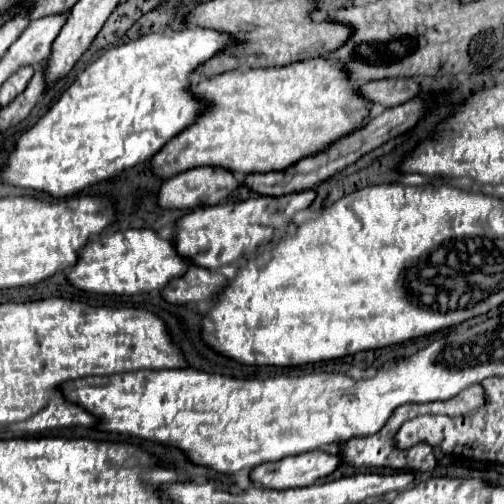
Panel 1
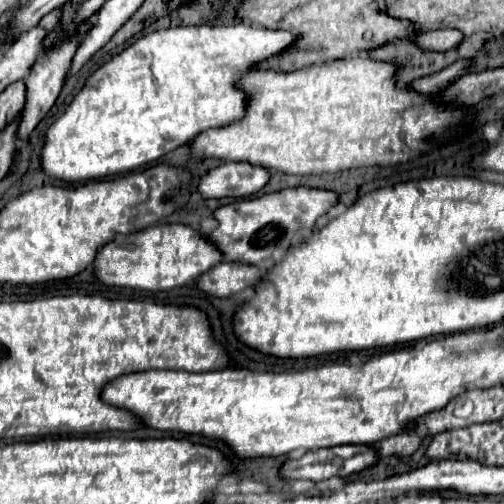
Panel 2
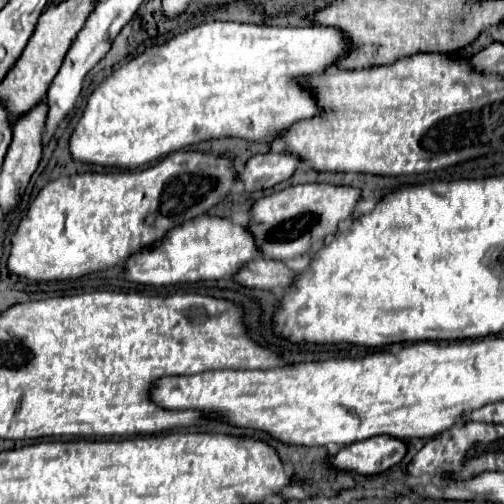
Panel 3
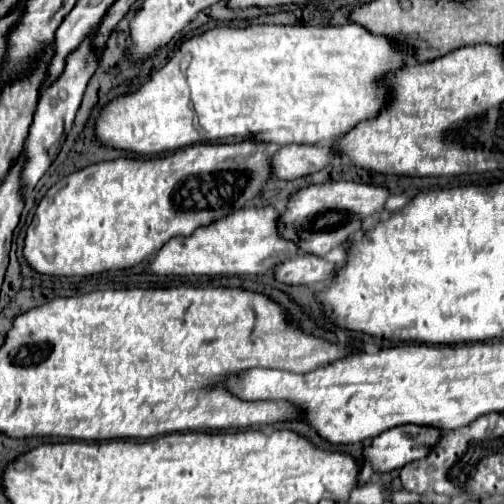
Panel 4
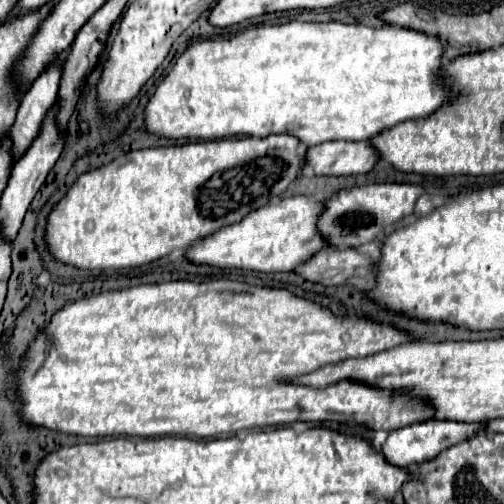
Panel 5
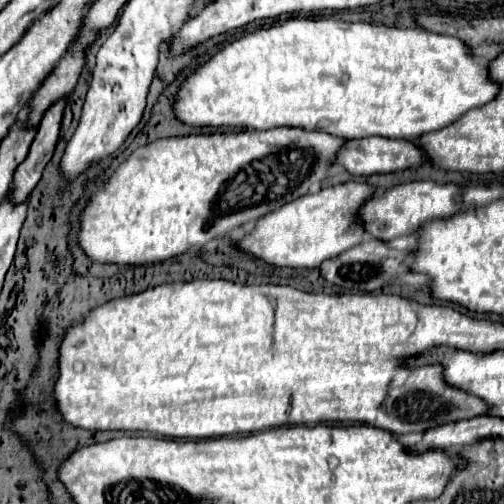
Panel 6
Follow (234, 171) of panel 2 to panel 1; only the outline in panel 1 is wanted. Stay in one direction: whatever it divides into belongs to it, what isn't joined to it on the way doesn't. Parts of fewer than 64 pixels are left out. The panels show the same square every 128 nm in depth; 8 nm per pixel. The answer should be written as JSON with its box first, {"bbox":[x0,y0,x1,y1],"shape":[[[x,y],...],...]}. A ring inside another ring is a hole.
{"bbox":[158,166,244,208],"shape":[[[198,166],[162,182],[158,202],[162,208],[196,208],[220,204],[236,188],[244,186],[242,178],[218,166]]]}

